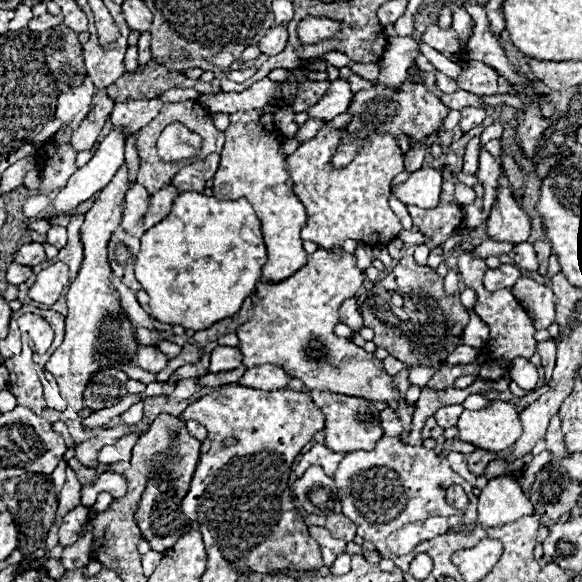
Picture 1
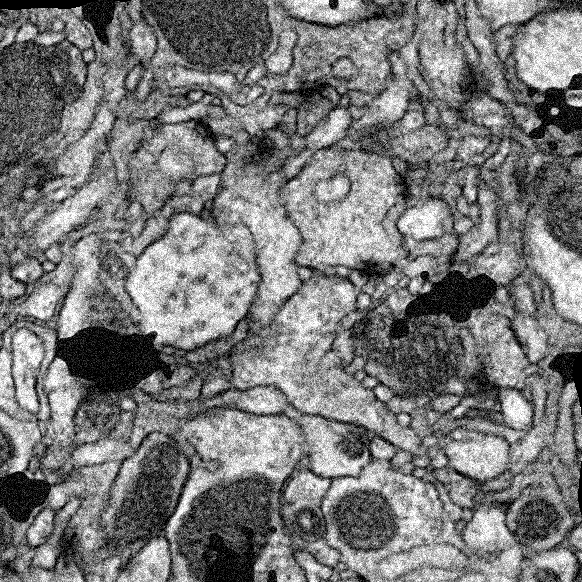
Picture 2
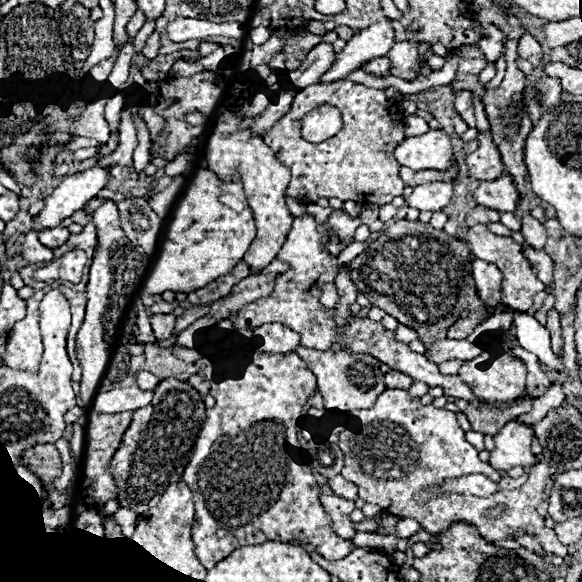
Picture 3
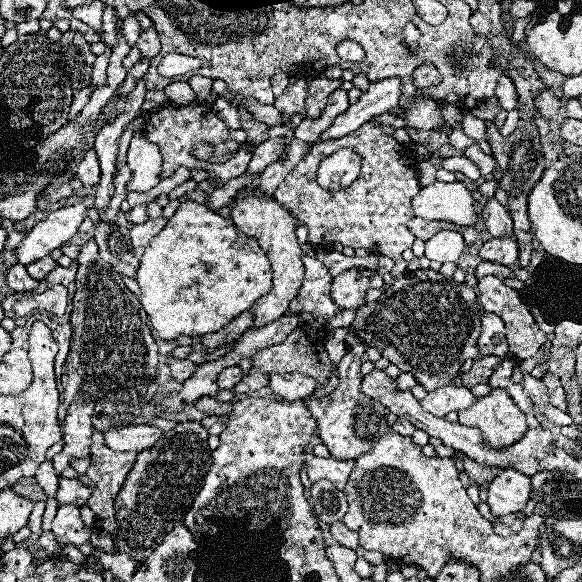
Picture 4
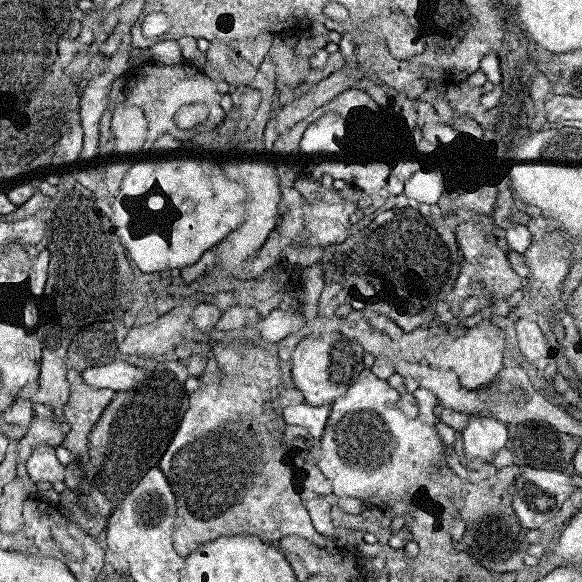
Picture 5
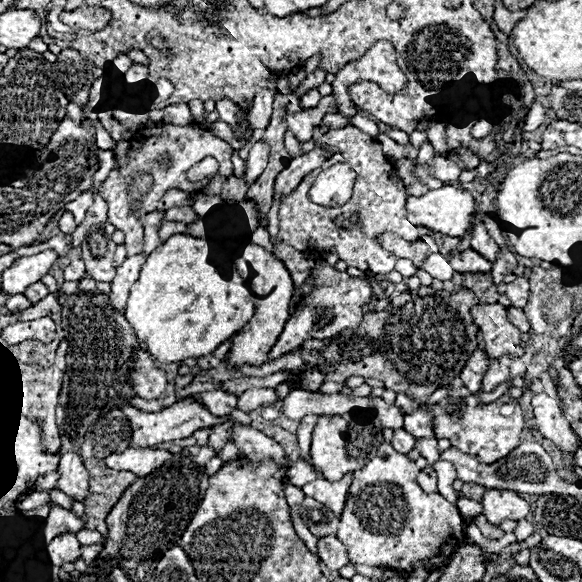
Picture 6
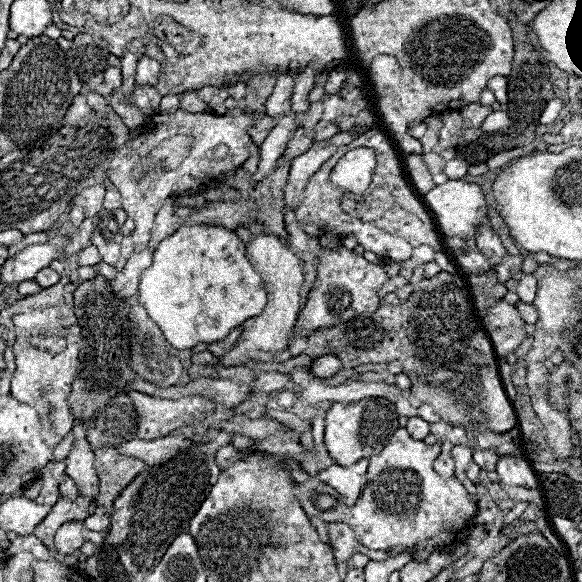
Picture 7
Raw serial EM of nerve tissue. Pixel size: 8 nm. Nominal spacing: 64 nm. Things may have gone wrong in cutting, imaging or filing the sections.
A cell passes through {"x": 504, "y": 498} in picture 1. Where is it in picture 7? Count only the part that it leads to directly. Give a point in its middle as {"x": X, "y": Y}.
{"x": 515, "y": 471}

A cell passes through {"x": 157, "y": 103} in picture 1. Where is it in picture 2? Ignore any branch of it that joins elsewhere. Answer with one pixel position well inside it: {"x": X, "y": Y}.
{"x": 129, "y": 138}

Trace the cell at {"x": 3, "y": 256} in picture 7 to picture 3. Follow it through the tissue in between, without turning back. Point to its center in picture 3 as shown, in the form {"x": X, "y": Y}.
{"x": 7, "y": 207}

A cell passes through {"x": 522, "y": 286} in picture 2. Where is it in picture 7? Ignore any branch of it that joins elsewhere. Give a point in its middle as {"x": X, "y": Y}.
{"x": 527, "y": 288}

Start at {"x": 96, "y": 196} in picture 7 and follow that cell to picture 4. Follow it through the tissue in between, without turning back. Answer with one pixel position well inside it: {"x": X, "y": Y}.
{"x": 88, "y": 169}

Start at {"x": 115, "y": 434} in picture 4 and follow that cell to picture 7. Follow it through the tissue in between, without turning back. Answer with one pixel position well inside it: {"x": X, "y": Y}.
{"x": 153, "y": 453}

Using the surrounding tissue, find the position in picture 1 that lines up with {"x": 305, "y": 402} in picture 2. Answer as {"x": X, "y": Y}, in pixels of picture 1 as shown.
{"x": 314, "y": 377}

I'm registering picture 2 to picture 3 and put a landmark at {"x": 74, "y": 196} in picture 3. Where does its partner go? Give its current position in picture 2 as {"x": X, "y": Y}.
{"x": 49, "y": 234}

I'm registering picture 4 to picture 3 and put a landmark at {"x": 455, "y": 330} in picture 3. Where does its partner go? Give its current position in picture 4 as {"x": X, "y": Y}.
{"x": 459, "y": 379}

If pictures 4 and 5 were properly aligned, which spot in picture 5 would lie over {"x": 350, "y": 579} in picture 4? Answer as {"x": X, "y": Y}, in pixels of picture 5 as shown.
{"x": 325, "y": 527}

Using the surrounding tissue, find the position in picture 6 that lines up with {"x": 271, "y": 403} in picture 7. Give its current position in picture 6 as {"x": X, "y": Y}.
{"x": 258, "y": 417}

